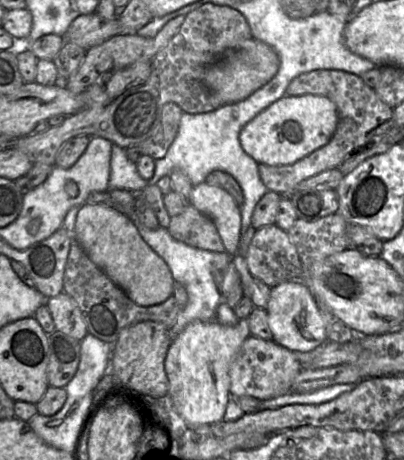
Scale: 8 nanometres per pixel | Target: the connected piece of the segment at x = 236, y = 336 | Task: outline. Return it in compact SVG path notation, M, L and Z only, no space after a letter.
M240 319L234 326L222 325L216 320L209 322L193 321L189 323L169 346L164 368L169 381L168 397L174 412L185 425L207 425L224 421L224 415L230 392L230 365L243 342L250 336L248 319Z

